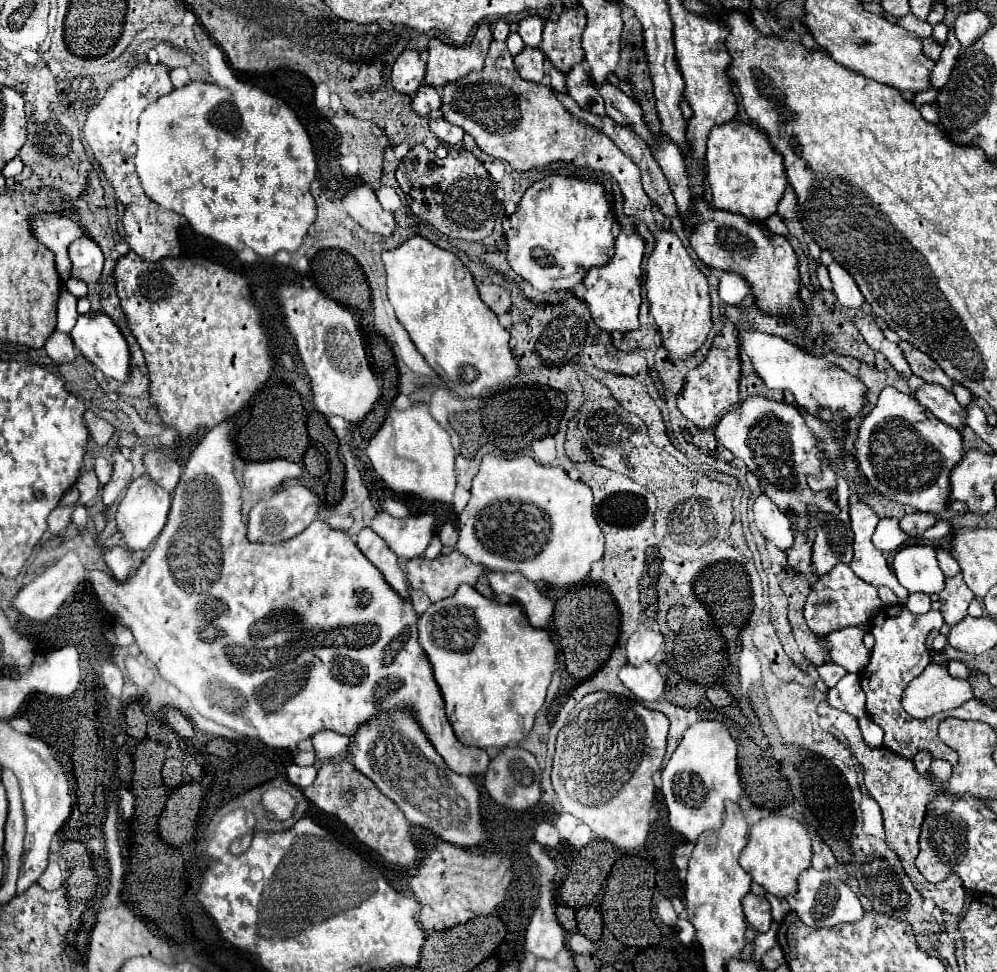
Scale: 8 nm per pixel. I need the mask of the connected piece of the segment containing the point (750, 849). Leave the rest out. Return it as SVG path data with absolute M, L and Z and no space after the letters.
M768 816L750 828L748 844L740 854L740 866L758 882L766 892L786 898L796 892L798 876L810 866L812 848L806 828L790 816Z

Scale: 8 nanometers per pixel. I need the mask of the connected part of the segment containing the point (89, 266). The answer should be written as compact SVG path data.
M84 236L84 238L74 240L68 248L68 254L72 260L72 276L74 278L84 280L86 284L100 280L104 256L102 256L100 246L92 238Z

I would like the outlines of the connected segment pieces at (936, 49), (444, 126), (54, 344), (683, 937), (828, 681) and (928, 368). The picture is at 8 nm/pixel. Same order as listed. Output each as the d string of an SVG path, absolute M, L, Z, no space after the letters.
M924 38L924 40L922 40L922 52L924 52L932 62L936 62L936 60L940 58L942 48L940 48L932 38Z
M444 118L430 120L430 130L432 130L432 132L440 138L440 142L446 144L446 146L454 146L454 144L462 142L462 136L464 136L464 130L462 130L462 128L448 124Z
M54 330L52 336L46 340L46 352L48 356L58 362L58 364L64 364L64 362L72 362L74 356L76 356L76 350L74 350L74 342L68 334L60 332L60 330Z
M680 918L676 930L678 930L678 938L680 938L680 942L682 942L684 946L692 946L692 944L696 942L696 934L694 934L696 930L694 930L694 926L692 926L688 920Z
M828 662L828 664L818 666L818 674L820 674L820 678L824 680L824 684L826 684L828 688L832 688L832 686L836 686L836 682L838 682L842 676L846 676L848 672L846 672L842 666L838 666L838 664L834 664L834 662Z
M914 348L912 352L904 352L904 358L908 360L908 364L916 376L924 378L926 382L936 382L936 384L944 386L946 390L952 388L952 380L942 372L942 368L928 354Z

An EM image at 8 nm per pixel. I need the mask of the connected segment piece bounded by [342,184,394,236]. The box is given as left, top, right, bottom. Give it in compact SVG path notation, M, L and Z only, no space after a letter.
M362 184L348 190L342 198L342 204L346 212L352 216L352 220L368 232L376 232L382 236L390 236L394 232L394 216L380 206L370 186Z

